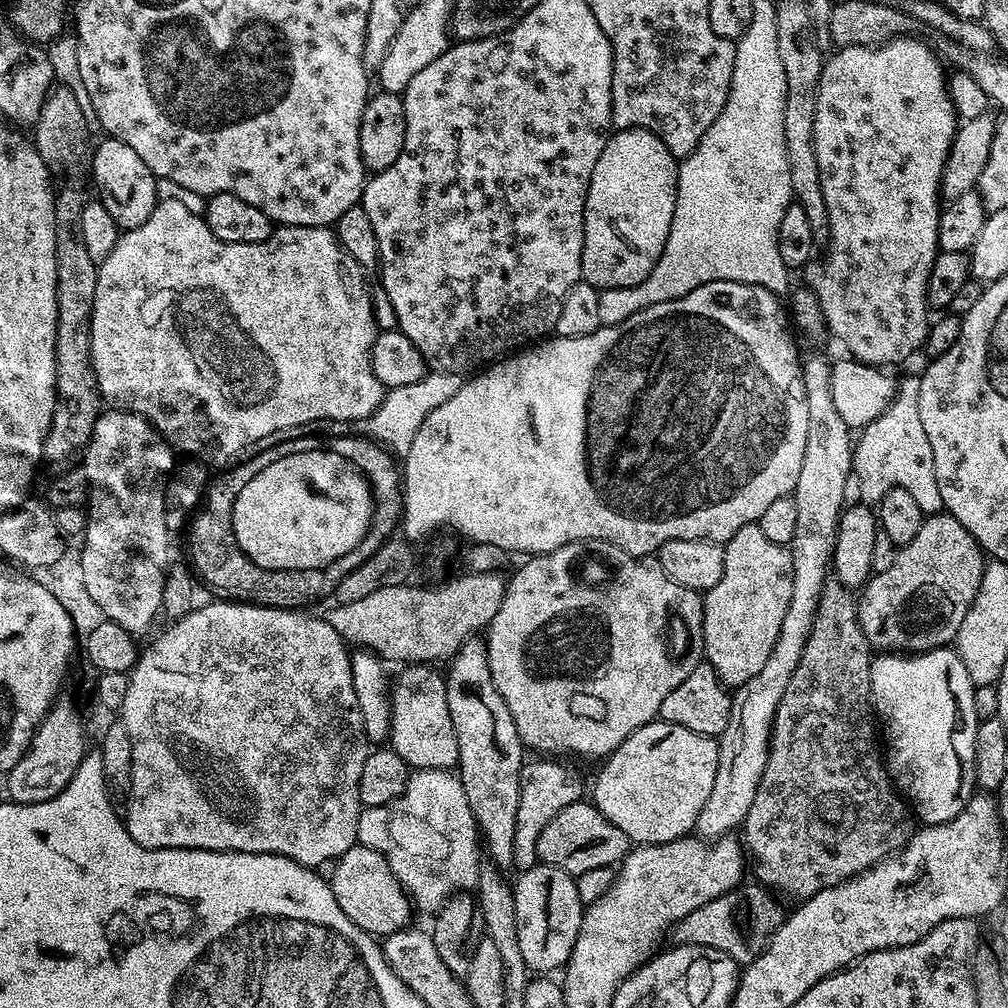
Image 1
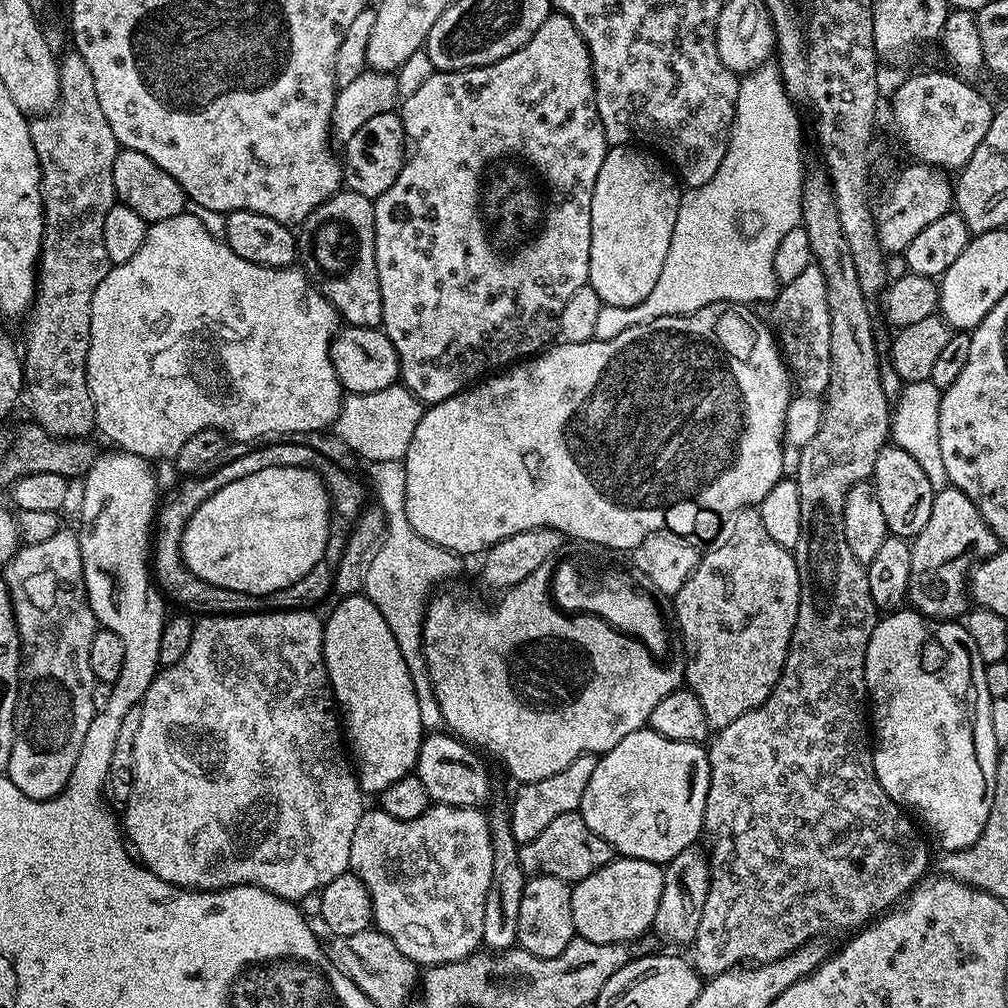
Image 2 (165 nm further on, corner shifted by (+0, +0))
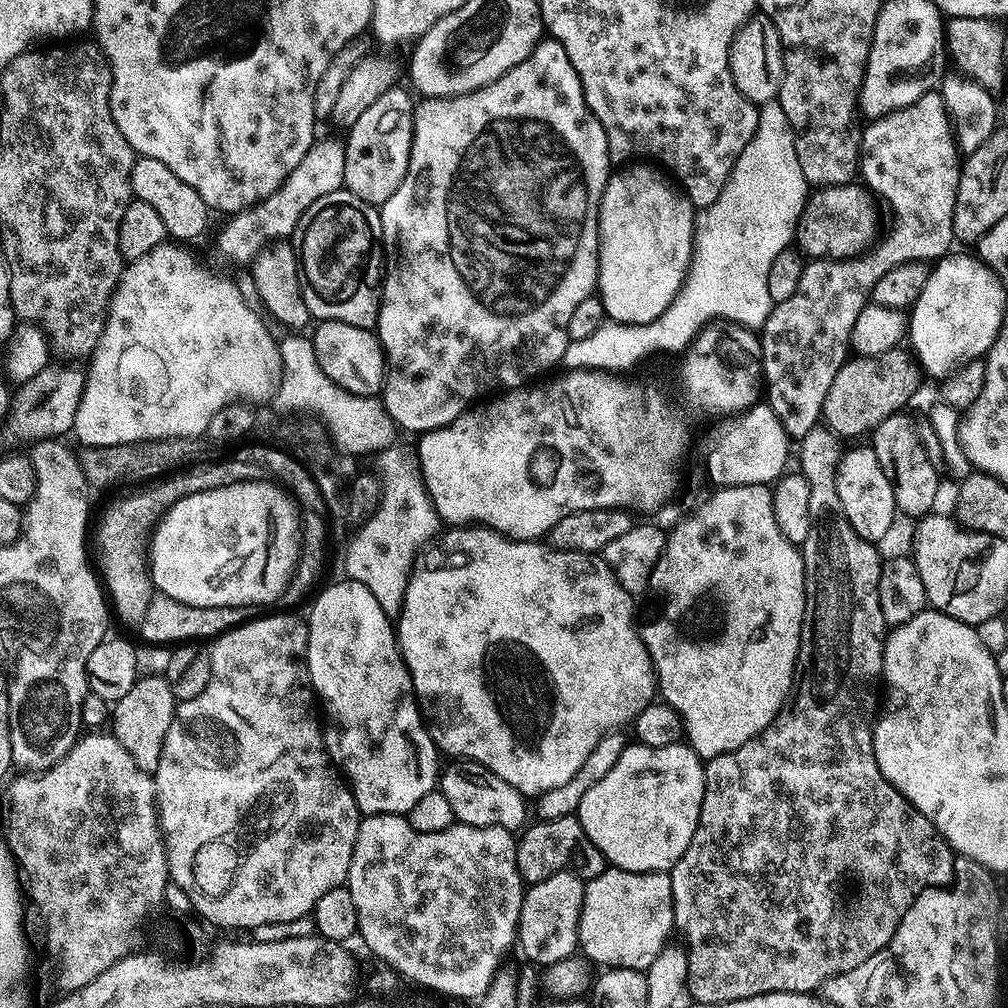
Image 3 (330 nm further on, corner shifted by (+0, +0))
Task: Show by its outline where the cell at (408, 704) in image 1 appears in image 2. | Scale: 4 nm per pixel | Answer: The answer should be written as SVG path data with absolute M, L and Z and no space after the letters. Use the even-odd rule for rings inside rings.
M447 731L425 735L414 775L426 786L429 801L455 808L480 808L489 803L492 780L488 777L487 766L475 754L465 741Z

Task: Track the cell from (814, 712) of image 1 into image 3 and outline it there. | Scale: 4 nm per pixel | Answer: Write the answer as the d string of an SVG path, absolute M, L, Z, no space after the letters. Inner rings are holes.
M817 426L809 430L799 441L799 471L810 482L810 534L806 534L806 542L802 545L804 557L804 573L806 574L806 606L804 607L804 625L800 628L800 649L796 659L796 675L794 691L791 697L780 707L780 712L770 726L750 742L738 746L738 750L716 756L704 764L704 797L700 811L700 825L694 830L694 838L690 838L690 846L682 858L670 869L672 877L672 915L677 929L684 928L684 940L688 954L687 995L693 996L700 1004L716 1004L722 1006L726 1002L734 1002L742 998L754 998L767 992L802 992L813 993L831 976L854 970L854 966L862 966L866 958L878 954L894 938L894 930L902 922L906 910L922 894L922 890L947 886L954 879L954 853L952 847L943 840L935 826L909 804L906 797L890 783L878 770L878 762L874 758L872 745L872 725L878 712L878 696L876 700L875 680L881 679L884 670L884 641L886 625L882 618L882 610L878 602L878 582L882 555L875 543L863 540L850 526L846 514L842 510L842 502L838 502L836 489L836 471L842 457L841 437L827 426ZM834 642L844 642L850 650L846 672L844 662L836 672L832 668L832 652L828 646ZM842 714L848 716L850 726L854 730L838 732L836 720L840 722Z

